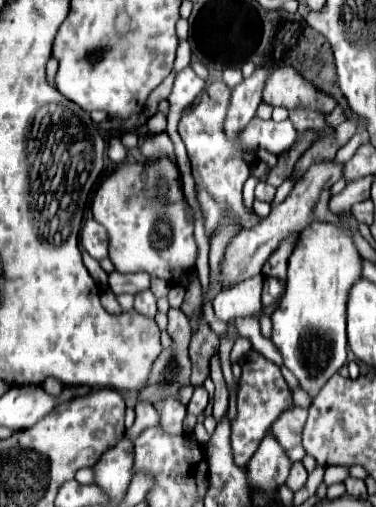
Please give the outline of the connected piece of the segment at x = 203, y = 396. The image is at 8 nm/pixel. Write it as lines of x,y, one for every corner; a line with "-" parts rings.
194,387
194,395
188,403
188,413
192,415
200,415
208,405
208,391
204,387

